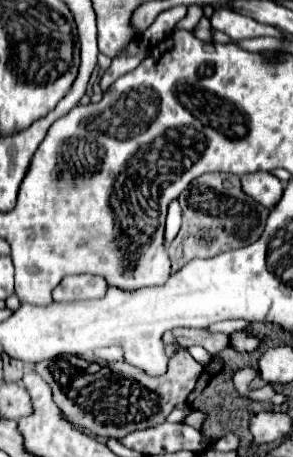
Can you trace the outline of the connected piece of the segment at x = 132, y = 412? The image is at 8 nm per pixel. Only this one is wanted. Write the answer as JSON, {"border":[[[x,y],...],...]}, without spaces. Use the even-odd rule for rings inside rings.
{"border":[[[185,351],[175,353],[169,359],[169,367],[161,377],[149,377],[143,369],[137,369],[125,361],[117,361],[117,363],[109,363],[103,361],[99,357],[95,357],[93,353],[85,353],[85,355],[59,355],[47,361],[41,361],[37,365],[33,365],[33,369],[45,379],[49,381],[51,389],[53,389],[53,399],[57,403],[57,407],[77,425],[83,425],[91,431],[95,431],[97,435],[103,437],[115,437],[121,439],[127,433],[133,433],[137,429],[147,429],[153,425],[161,425],[167,421],[169,413],[179,405],[185,403],[189,393],[195,389],[195,383],[203,371],[203,367]]]}

